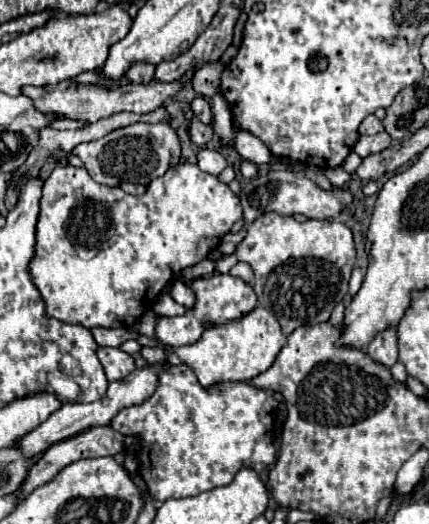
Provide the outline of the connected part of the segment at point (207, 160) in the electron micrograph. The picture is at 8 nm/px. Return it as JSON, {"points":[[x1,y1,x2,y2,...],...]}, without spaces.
{"points":[[208,148,198,152,198,168,208,172,208,174,218,176,226,166,228,164,226,164,226,160,224,160,224,156,220,152,214,152,214,150,208,150]]}

